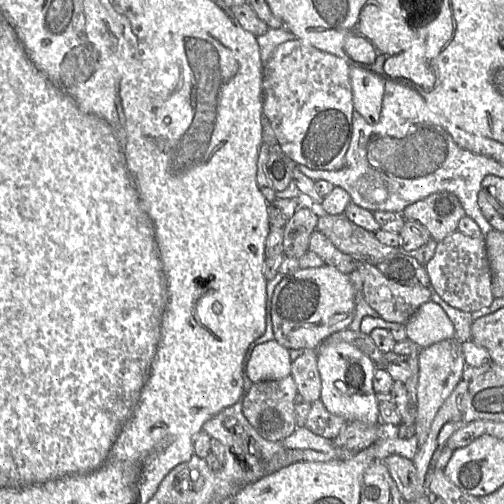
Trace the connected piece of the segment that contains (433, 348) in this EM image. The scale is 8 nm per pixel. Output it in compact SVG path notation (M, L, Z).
M454 338L442 340L420 349L417 415L414 423L419 448L425 443L439 408L461 380L466 367L461 344Z

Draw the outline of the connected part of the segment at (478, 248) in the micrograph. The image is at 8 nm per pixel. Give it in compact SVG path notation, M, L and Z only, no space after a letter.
M459 231L439 241L434 256L426 263L431 286L450 306L464 312L475 312L492 304L491 270L485 238L466 236Z

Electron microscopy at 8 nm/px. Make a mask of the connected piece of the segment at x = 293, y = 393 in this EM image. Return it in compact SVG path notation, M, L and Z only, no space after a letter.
M291 375L280 380L253 383L243 396L243 415L261 437L272 442L282 442L297 428L294 411L297 395L297 385Z

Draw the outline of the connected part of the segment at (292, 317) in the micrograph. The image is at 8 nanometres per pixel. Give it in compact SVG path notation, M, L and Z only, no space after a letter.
M327 264L285 275L271 299L274 340L287 349L317 349L328 336L348 329L355 315L355 294L349 274Z

